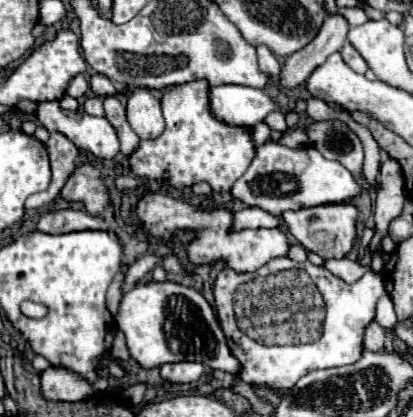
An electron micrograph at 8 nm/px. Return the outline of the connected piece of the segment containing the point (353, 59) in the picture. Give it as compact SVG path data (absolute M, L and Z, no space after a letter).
M349 42L343 46L341 56L343 56L343 60L347 62L347 66L349 66L351 70L355 70L357 74L365 74L365 72L367 72L367 62L361 58L361 54L359 54Z

